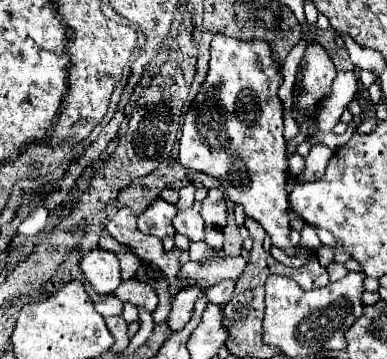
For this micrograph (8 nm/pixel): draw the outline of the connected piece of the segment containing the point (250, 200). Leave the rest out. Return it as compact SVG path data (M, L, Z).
M216 34L212 40L212 58L210 58L210 72L206 76L206 82L202 84L200 92L192 100L190 110L184 116L182 126L182 138L180 138L180 160L184 168L204 172L208 176L218 178L226 188L236 190L224 190L226 196L240 204L246 212L246 216L254 218L262 224L262 228L270 234L272 246L282 248L290 258L296 256L296 244L290 242L290 218L288 218L288 158L286 158L286 140L284 140L284 110L282 102L278 98L278 86L282 84L280 68L272 60L272 50L268 42L252 40L242 42L234 40L224 34Z

